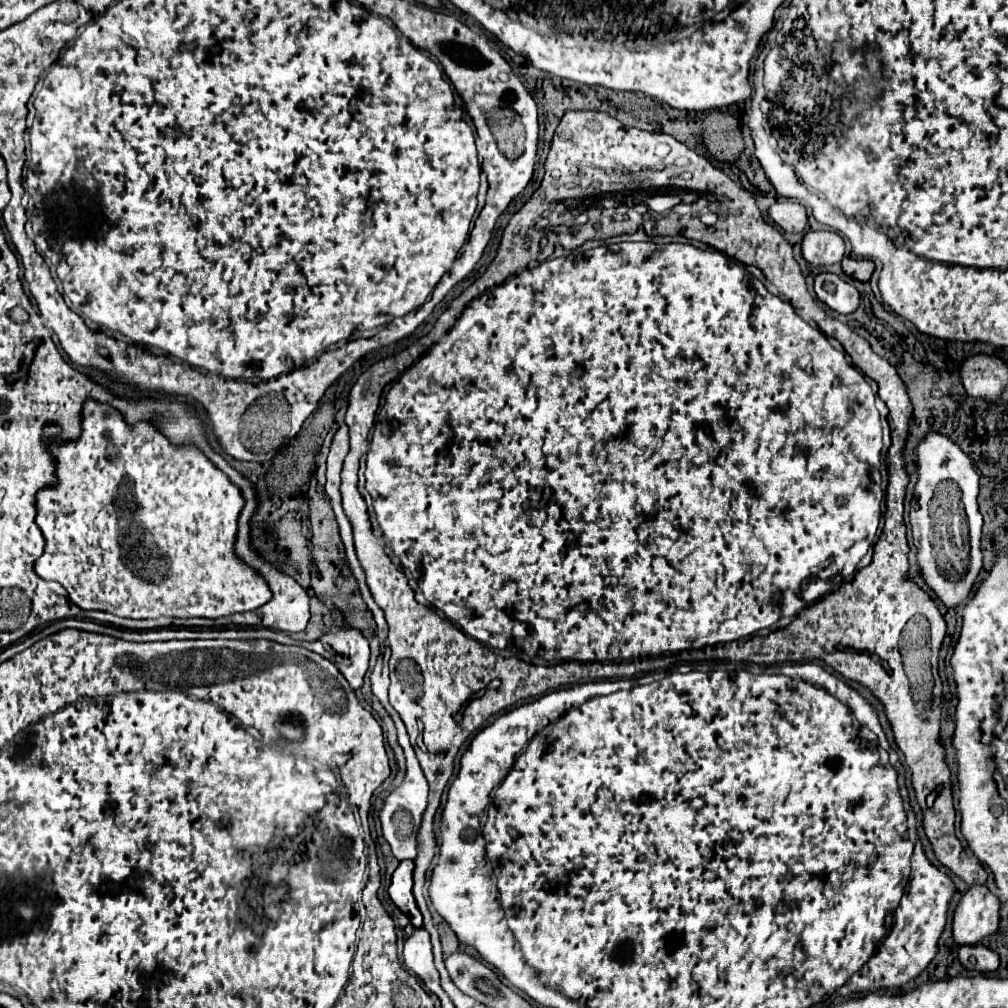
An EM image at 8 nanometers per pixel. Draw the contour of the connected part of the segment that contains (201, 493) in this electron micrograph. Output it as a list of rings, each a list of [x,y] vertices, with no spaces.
[[[88,398],[84,402],[80,416],[82,416],[82,432],[80,432],[80,438],[76,438],[76,440],[64,440],[64,442],[58,440],[58,436],[64,430],[56,422],[48,422],[42,428],[42,436],[52,438],[52,440],[48,440],[48,444],[52,444],[52,446],[48,446],[48,452],[50,452],[50,456],[54,456],[54,462],[56,462],[56,484],[44,486],[36,492],[36,510],[38,510],[36,524],[46,540],[46,546],[44,546],[44,554],[34,562],[34,572],[40,572],[42,580],[56,580],[58,584],[62,584],[66,588],[70,600],[82,610],[102,610],[102,612],[110,612],[120,618],[134,618],[134,620],[160,618],[160,616],[220,618],[220,616],[228,616],[234,612],[256,610],[272,598],[272,590],[270,590],[268,582],[260,576],[258,570],[248,566],[234,550],[236,536],[238,536],[238,518],[246,504],[242,490],[220,468],[216,468],[198,446],[174,444],[160,430],[158,420],[140,420],[140,422],[130,424],[122,412],[118,412],[110,404],[98,402],[94,398]]]

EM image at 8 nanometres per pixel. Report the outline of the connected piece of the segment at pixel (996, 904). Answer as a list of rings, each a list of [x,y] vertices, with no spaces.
[[[972,886],[954,912],[954,942],[974,946],[1000,928],[1002,902],[986,886]]]

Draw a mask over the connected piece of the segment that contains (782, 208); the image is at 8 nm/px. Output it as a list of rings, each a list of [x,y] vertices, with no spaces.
[[[776,202],[770,206],[770,218],[786,232],[804,232],[806,228],[806,208],[796,202]]]

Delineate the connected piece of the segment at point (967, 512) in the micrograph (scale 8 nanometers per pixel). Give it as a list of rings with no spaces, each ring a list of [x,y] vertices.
[[[930,432],[922,444],[916,450],[918,454],[918,484],[912,498],[910,508],[910,526],[912,526],[912,538],[916,546],[916,558],[918,568],[924,578],[924,582],[934,590],[936,598],[944,602],[946,608],[956,608],[960,602],[964,602],[972,586],[982,570],[982,516],[978,512],[976,496],[978,496],[978,474],[972,468],[970,458],[948,438],[936,432]]]

